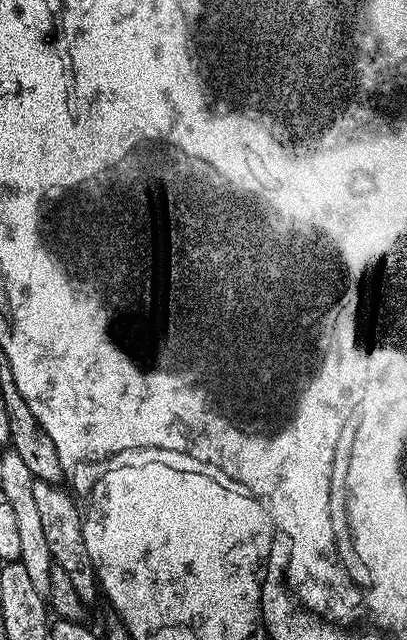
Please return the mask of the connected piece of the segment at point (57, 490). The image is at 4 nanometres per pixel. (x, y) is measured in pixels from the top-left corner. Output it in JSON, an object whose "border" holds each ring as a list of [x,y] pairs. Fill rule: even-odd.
{"border":[[[41,479],[35,480],[33,491],[39,518],[42,521],[43,536],[46,537],[47,548],[54,556],[55,566],[66,569],[66,574],[70,576],[70,582],[74,584],[78,597],[82,597],[85,605],[92,605],[96,595],[98,599],[96,567],[90,561],[90,553],[86,553],[86,541],[82,541],[80,524],[82,511],[77,500],[60,483],[47,483]]]}

